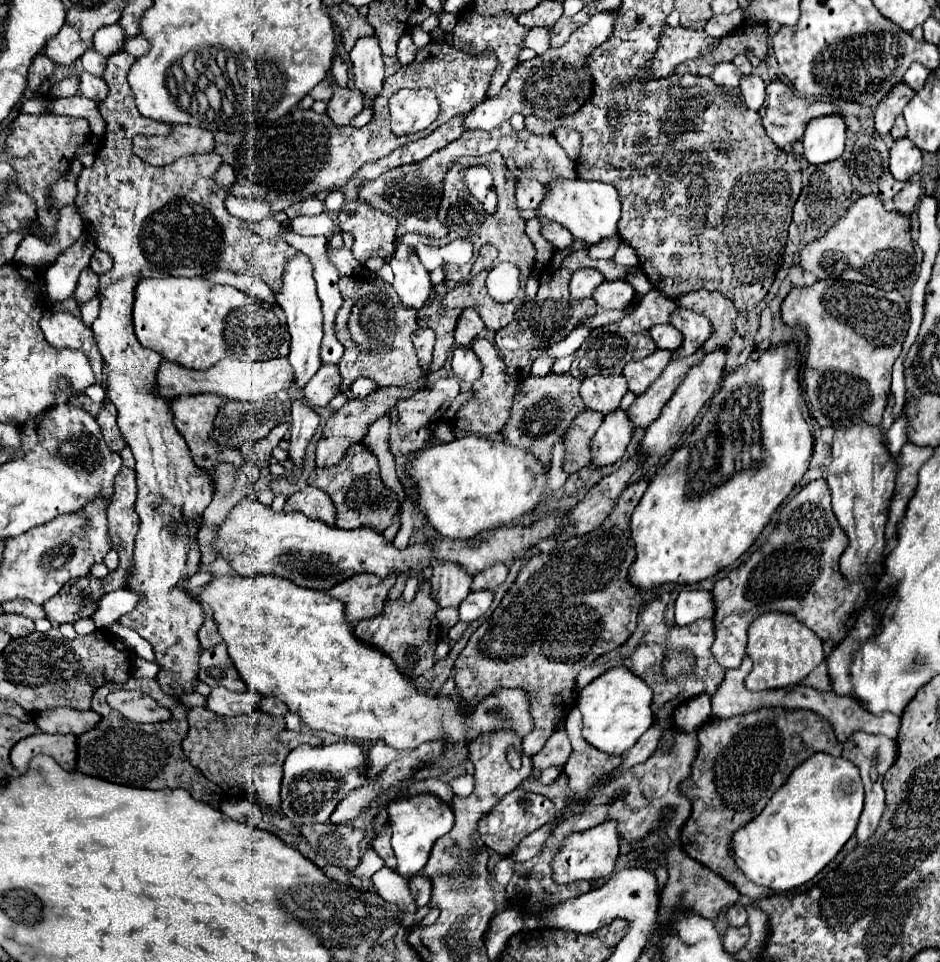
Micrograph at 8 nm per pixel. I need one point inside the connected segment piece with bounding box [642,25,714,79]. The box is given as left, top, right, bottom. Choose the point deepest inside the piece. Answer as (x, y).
(677, 45)

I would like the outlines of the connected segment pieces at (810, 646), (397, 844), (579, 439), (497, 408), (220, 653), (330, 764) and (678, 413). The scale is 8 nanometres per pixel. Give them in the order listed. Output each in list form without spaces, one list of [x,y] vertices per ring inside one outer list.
[[[770,611],[756,617],[748,627],[748,657],[752,659],[754,669],[746,679],[746,687],[762,691],[802,683],[802,679],[806,679],[808,673],[824,661],[824,649],[820,637],[794,615]]]
[[[420,793],[406,799],[396,799],[388,805],[388,815],[392,823],[392,849],[398,859],[396,871],[400,871],[402,877],[414,877],[428,861],[430,849],[436,839],[446,835],[454,825],[452,807],[446,801],[440,801],[440,797],[432,793]]]
[[[584,411],[572,425],[568,427],[568,433],[564,433],[564,443],[566,443],[566,455],[562,469],[566,473],[576,473],[578,469],[586,467],[590,463],[590,439],[594,437],[596,429],[602,425],[604,415],[596,411]]]
[[[476,339],[472,343],[472,347],[474,347],[474,353],[478,355],[478,359],[484,365],[484,371],[482,371],[482,377],[478,381],[474,381],[474,385],[472,385],[472,391],[474,391],[472,399],[468,399],[458,409],[458,413],[454,417],[454,425],[460,431],[474,433],[474,435],[480,435],[480,437],[490,437],[490,435],[500,433],[500,429],[504,427],[504,423],[508,419],[508,411],[510,411],[510,405],[512,405],[512,399],[514,399],[516,383],[508,383],[506,365],[502,363],[502,359],[498,359],[498,351],[496,351],[494,343],[490,343],[488,339]]]
[[[224,643],[200,653],[198,679],[210,687],[226,687],[226,689],[238,691],[238,693],[248,689],[248,685],[244,685],[242,677],[234,669],[234,663],[230,661]]]
[[[338,741],[332,745],[300,745],[292,749],[284,763],[284,779],[282,779],[282,801],[284,815],[292,821],[292,825],[312,825],[326,823],[336,809],[336,805],[354,789],[364,787],[368,783],[366,777],[366,751],[358,743]]]
[[[716,349],[712,353],[706,353],[700,361],[696,361],[690,367],[686,379],[678,385],[678,389],[674,391],[674,395],[670,397],[670,401],[664,405],[660,417],[646,429],[642,445],[638,449],[642,455],[646,455],[646,457],[650,457],[650,455],[662,457],[666,451],[670,451],[672,447],[676,447],[680,443],[680,437],[688,431],[688,427],[692,425],[692,421],[702,411],[702,407],[720,389],[720,381],[722,381],[722,375],[724,375],[724,363],[726,363],[726,351],[728,349]]]

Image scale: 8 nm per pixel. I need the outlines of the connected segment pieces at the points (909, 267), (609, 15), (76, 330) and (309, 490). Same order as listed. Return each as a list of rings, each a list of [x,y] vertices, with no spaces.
[[[876,195],[860,197],[850,205],[846,217],[814,243],[806,245],[800,253],[804,271],[814,273],[818,279],[844,279],[866,285],[876,285],[884,291],[906,291],[916,281],[916,253],[910,237],[910,217],[896,211],[886,211]]]
[[[618,9],[600,11],[600,13],[592,15],[590,21],[584,27],[576,29],[562,47],[552,49],[542,55],[536,55],[534,59],[524,61],[516,69],[512,69],[512,73],[510,73],[508,81],[504,83],[504,87],[500,89],[500,93],[496,97],[484,99],[480,105],[476,105],[468,113],[468,117],[466,117],[468,129],[470,131],[474,131],[474,129],[492,131],[502,121],[508,121],[514,113],[536,115],[546,121],[554,121],[564,115],[576,113],[592,95],[592,75],[588,73],[588,67],[586,67],[588,55],[592,53],[592,49],[596,49],[598,45],[608,41],[608,37],[612,35],[616,11]]]
[[[44,311],[40,319],[40,329],[46,341],[58,349],[78,349],[82,351],[92,365],[96,383],[102,383],[102,355],[94,341],[92,329],[88,329],[78,317],[66,311]]]
[[[304,487],[302,491],[294,493],[292,497],[286,499],[284,511],[300,511],[310,519],[318,519],[326,525],[334,525],[336,521],[336,509],[334,503],[326,493],[322,493],[316,487]]]

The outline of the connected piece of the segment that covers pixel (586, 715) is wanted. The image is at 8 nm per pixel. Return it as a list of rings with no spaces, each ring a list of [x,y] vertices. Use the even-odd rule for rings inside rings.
[[[624,665],[608,669],[600,677],[596,677],[590,685],[586,685],[578,695],[578,709],[584,719],[582,737],[604,753],[622,755],[654,723],[650,701],[652,701],[650,687],[630,669],[626,669]]]

